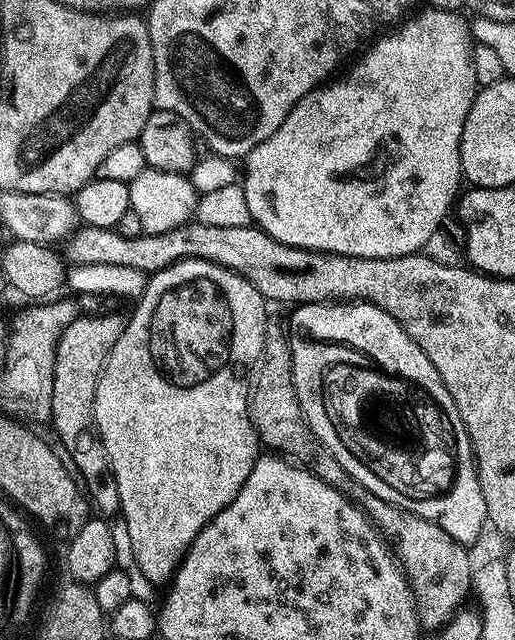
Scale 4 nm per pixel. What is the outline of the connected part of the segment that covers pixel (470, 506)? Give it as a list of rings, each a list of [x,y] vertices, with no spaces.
[[[331,301],[328,303],[300,303],[288,315],[291,323],[302,323],[306,331],[314,331],[314,335],[323,338],[338,339],[338,342],[353,344],[362,348],[364,357],[375,362],[377,370],[393,375],[395,379],[413,385],[419,392],[425,393],[433,402],[437,403],[442,414],[446,416],[451,431],[458,436],[459,454],[461,455],[461,471],[457,488],[449,498],[442,502],[441,510],[436,515],[437,522],[442,524],[444,533],[463,545],[471,545],[480,536],[480,529],[486,520],[486,506],[484,493],[480,493],[480,477],[478,467],[474,464],[474,450],[472,441],[468,437],[468,429],[464,425],[464,417],[460,417],[460,409],[456,409],[456,401],[452,401],[452,393],[444,385],[440,373],[436,373],[436,365],[428,361],[428,353],[408,337],[408,333],[384,309],[375,303],[367,301]]]

